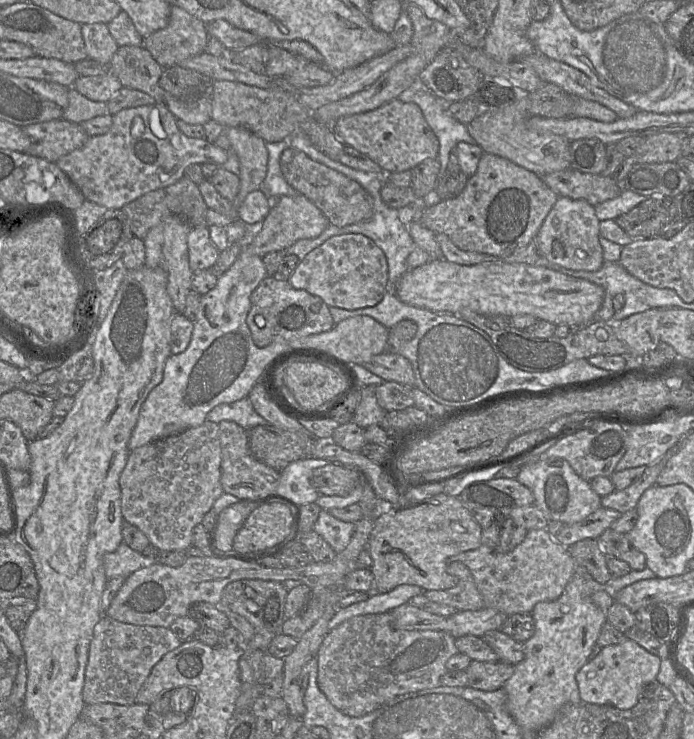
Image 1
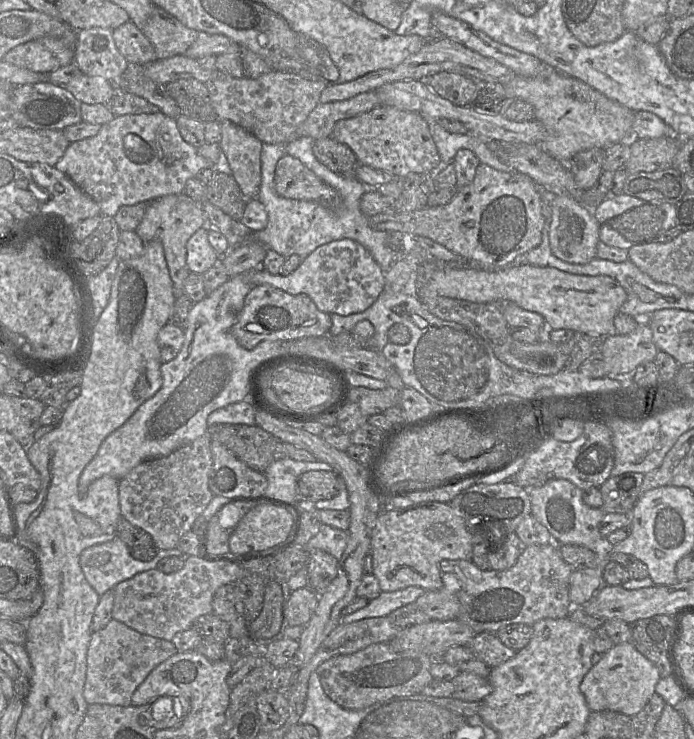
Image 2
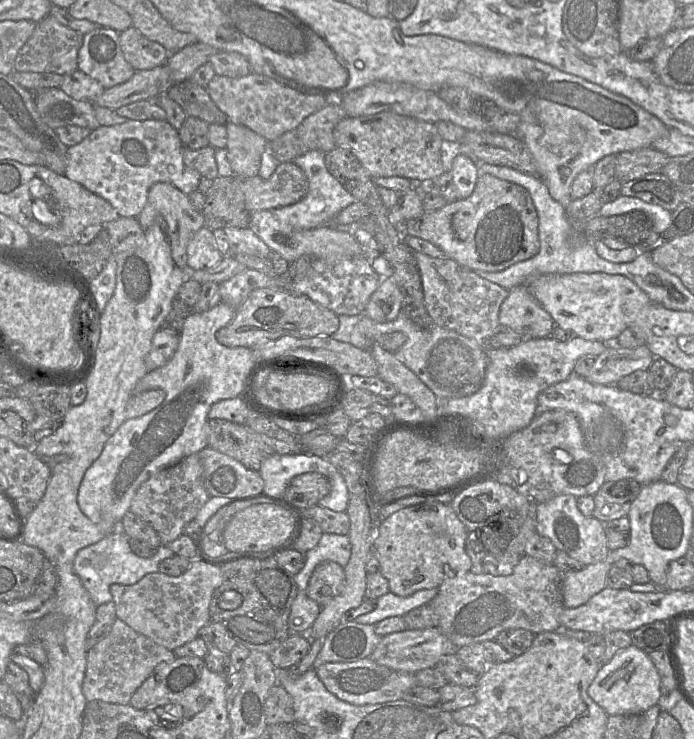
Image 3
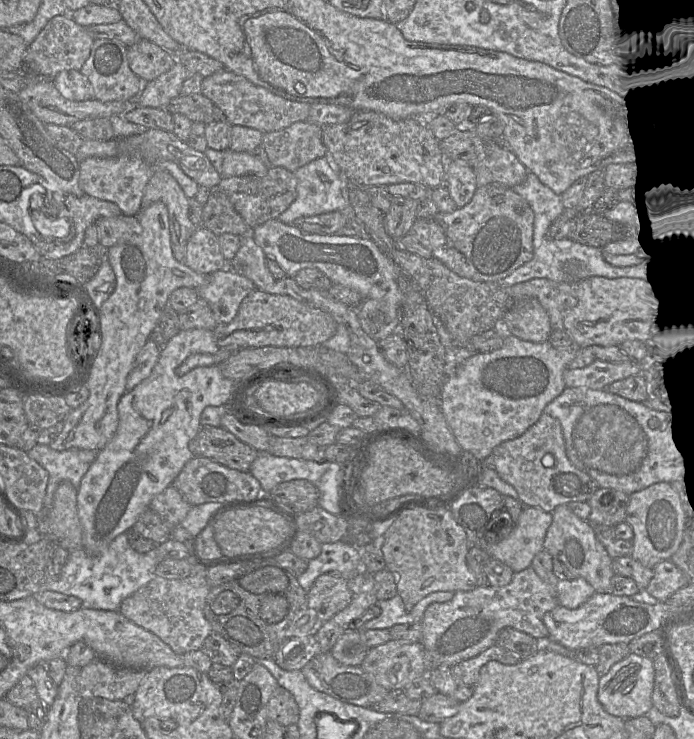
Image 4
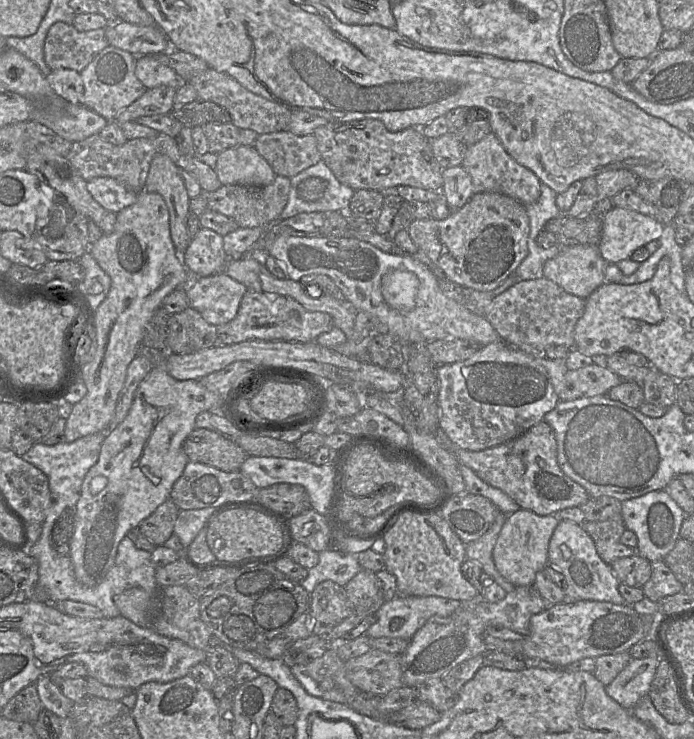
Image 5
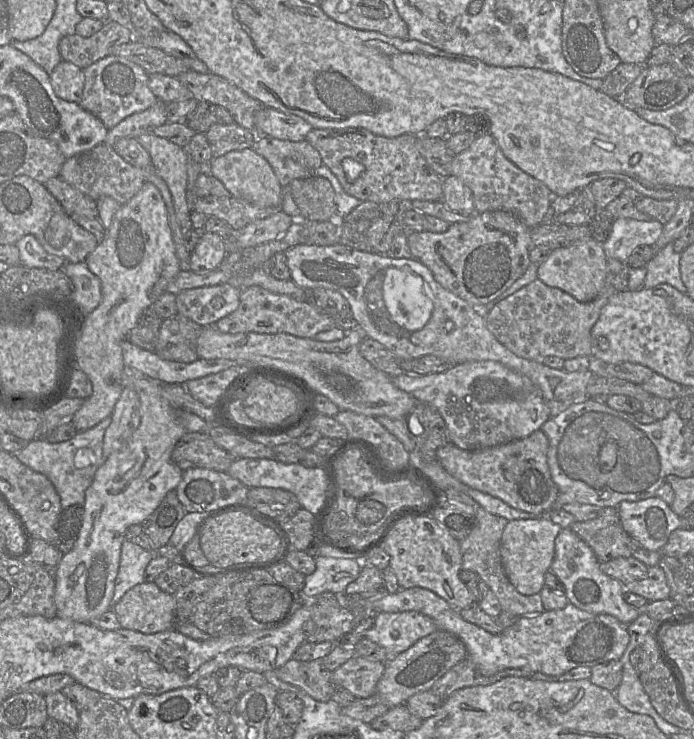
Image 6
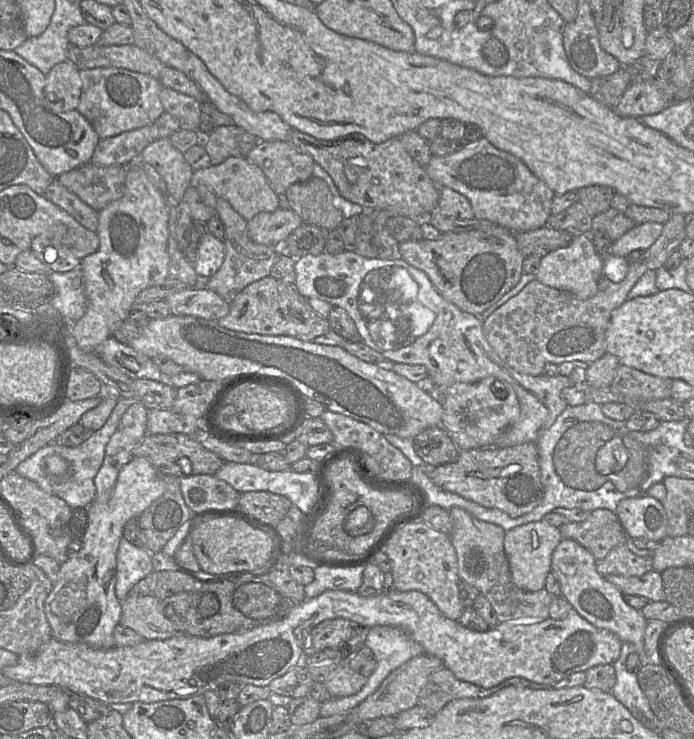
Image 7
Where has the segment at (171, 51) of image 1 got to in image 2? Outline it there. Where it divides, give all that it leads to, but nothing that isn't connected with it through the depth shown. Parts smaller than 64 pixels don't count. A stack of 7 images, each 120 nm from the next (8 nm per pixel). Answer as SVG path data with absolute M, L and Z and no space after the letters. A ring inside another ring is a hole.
M154 6L142 29L155 49L157 60L184 55L198 36L163 8Z

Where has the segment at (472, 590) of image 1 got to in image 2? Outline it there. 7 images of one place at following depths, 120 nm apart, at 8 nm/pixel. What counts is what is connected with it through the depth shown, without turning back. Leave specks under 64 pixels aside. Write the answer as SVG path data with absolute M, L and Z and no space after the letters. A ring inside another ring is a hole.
M451 572L442 573L442 581L442 588L425 591L415 603L431 620L449 621L456 619L460 611L458 593L461 584L458 577Z

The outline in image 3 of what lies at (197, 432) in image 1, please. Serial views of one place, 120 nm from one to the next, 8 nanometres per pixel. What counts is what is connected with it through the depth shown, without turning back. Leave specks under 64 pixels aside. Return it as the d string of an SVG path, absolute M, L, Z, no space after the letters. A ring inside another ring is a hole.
M194 453L144 481L132 498L129 511L149 524L158 534L162 544L166 545L183 534L185 526L194 520L210 497L203 481L200 456Z

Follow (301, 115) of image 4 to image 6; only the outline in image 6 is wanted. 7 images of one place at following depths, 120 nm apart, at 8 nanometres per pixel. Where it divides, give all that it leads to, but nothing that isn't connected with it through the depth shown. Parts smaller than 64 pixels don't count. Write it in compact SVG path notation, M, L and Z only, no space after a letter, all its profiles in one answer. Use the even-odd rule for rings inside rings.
M189 70L177 78L192 92L197 102L209 102L223 107L229 111L236 124L254 131L255 113L264 107L259 100L213 73L202 74Z

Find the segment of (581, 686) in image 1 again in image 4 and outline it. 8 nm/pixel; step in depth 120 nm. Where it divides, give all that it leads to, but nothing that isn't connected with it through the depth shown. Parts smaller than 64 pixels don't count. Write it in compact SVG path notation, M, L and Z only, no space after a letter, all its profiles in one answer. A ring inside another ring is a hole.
M630 653L623 660L615 663L607 674L600 677L597 692L598 701L609 714L623 719L646 715L653 707L654 679L653 660Z

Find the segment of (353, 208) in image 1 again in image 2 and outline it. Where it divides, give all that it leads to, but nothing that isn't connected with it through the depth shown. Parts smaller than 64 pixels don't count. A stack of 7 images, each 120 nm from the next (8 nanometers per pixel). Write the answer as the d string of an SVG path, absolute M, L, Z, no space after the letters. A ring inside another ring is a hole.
M288 154L276 164L274 186L276 193L283 198L316 202L333 214L343 210L344 202L339 192Z

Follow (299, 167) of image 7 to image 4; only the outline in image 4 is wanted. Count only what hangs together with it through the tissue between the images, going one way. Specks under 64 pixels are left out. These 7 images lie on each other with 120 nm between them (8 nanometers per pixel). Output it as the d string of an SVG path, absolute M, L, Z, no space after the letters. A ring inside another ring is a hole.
M297 122L282 130L264 134L262 150L271 167L282 167L293 173L327 156L322 127L311 122Z

